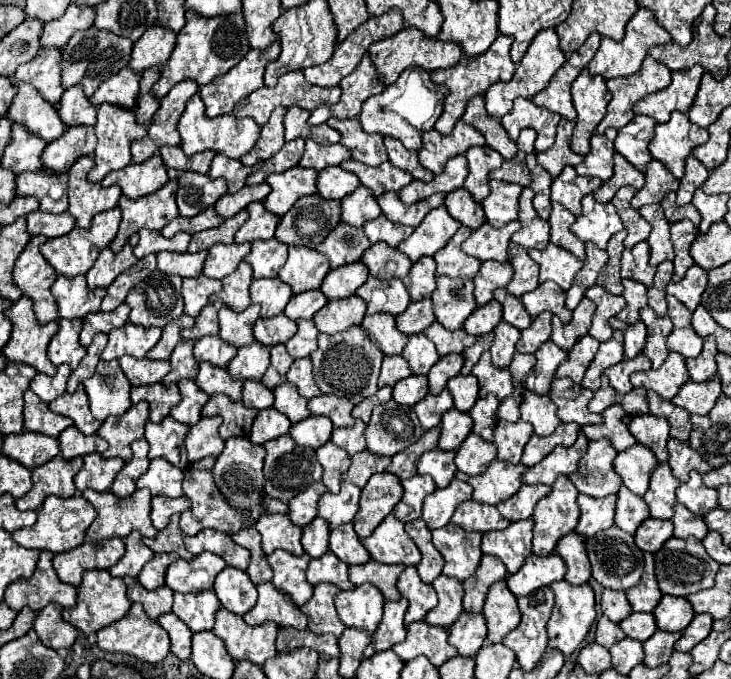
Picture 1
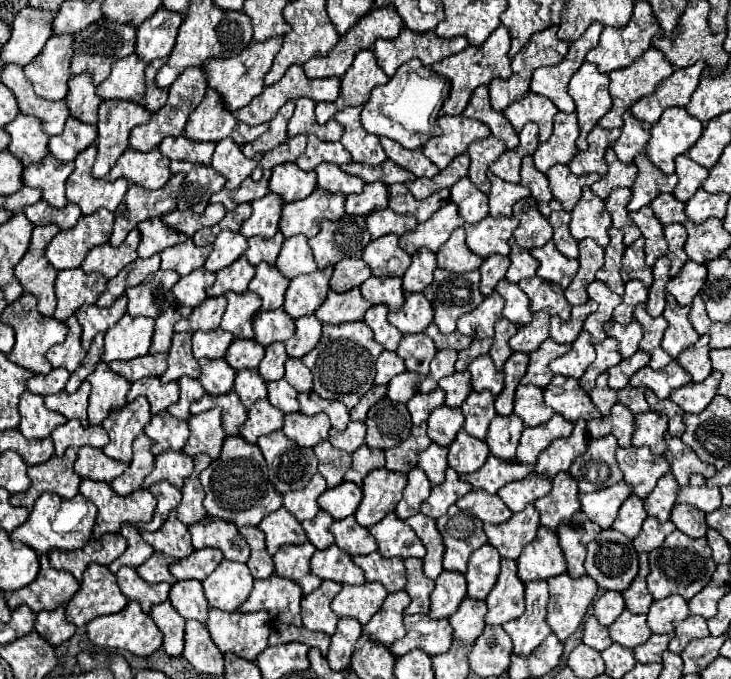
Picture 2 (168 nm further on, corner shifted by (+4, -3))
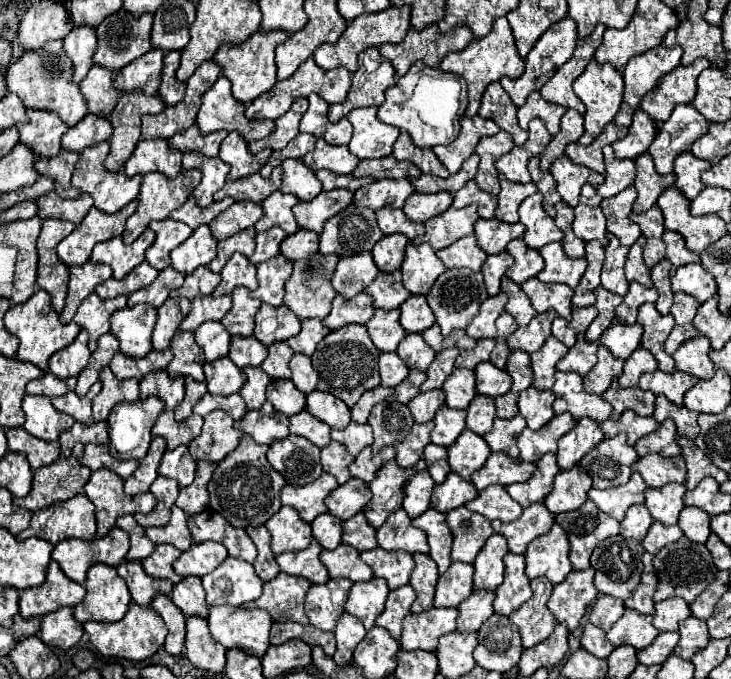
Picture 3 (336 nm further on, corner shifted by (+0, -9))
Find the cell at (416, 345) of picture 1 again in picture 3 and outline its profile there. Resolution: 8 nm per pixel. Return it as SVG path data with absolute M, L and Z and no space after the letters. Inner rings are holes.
M419 333L407 335L399 343L397 353L407 363L409 369L417 369L417 371L427 371L427 367L435 359L435 351L431 351L431 347L427 347L427 343L423 341L423 337Z

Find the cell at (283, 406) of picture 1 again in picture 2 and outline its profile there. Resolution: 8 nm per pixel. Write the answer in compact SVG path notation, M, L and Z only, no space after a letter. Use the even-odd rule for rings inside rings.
M285 379L267 383L267 395L269 395L271 405L281 409L283 413L295 413L295 411L299 411L297 391Z

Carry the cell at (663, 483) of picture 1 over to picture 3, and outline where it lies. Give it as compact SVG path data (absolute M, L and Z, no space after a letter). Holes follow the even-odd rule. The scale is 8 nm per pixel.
M667 483L659 489L647 489L645 507L649 509L655 521L661 521L663 525L675 525L683 509L683 495L685 485L679 483Z

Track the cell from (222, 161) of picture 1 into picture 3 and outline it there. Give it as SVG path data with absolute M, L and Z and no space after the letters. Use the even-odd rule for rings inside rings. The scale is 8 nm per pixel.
M231 131L223 143L221 143L221 151L219 151L219 159L227 165L231 165L231 171L227 175L227 181L237 181L243 179L247 175L253 175L261 169L261 163L255 155L249 153L247 143L235 133Z

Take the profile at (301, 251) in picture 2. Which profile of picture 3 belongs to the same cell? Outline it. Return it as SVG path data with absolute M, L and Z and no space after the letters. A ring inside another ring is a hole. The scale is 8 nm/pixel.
M297 231L281 243L281 253L287 261L307 261L319 251L319 235L313 231Z

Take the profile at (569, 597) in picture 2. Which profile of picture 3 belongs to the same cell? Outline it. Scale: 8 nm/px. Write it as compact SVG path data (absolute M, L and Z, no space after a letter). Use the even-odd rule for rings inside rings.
M589 567L585 571L571 571L567 579L553 587L547 607L559 623L565 623L569 631L579 627L589 603L597 599L597 589L593 583L595 571Z

